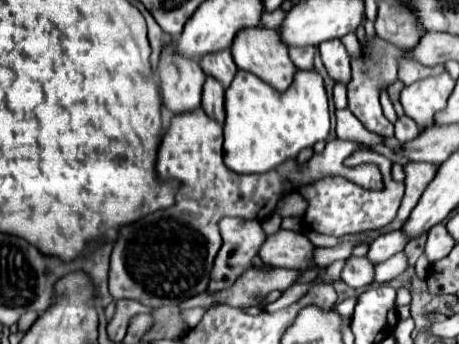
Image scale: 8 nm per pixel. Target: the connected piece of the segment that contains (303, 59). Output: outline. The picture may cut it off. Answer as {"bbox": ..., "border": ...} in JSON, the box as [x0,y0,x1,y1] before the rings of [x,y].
{"bbox":[289,47,315,71],"border":[[[291,47],[289,49],[289,55],[291,55],[291,61],[297,65],[297,69],[303,69],[303,71],[313,71],[313,57],[315,57],[315,47]]]}

